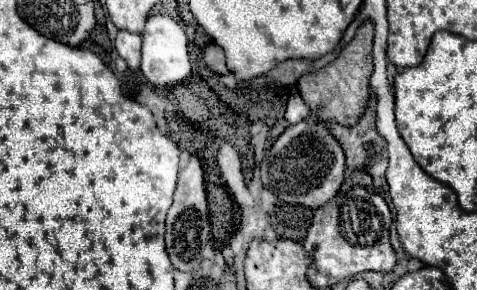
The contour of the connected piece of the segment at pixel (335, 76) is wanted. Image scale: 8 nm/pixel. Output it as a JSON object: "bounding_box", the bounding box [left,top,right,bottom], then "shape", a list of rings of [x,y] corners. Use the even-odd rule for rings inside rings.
{"bounding_box":[298,20,374,126],"shape":[[[364,20],[362,26],[356,30],[354,38],[348,42],[348,46],[342,48],[336,60],[332,60],[318,72],[306,72],[300,76],[298,92],[306,102],[306,106],[310,108],[310,116],[320,118],[320,122],[336,120],[344,126],[352,126],[358,122],[370,98],[368,80],[372,74],[372,38],[374,38],[374,24],[372,20]]]}

